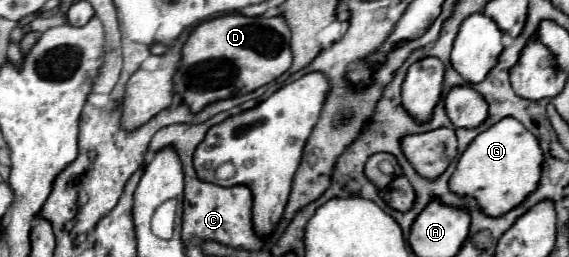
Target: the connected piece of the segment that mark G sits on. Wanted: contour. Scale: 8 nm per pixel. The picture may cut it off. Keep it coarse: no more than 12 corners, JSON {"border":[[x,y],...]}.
{"border":[[514,117],[460,155],[450,191],[490,217],[542,177],[538,139]]}

